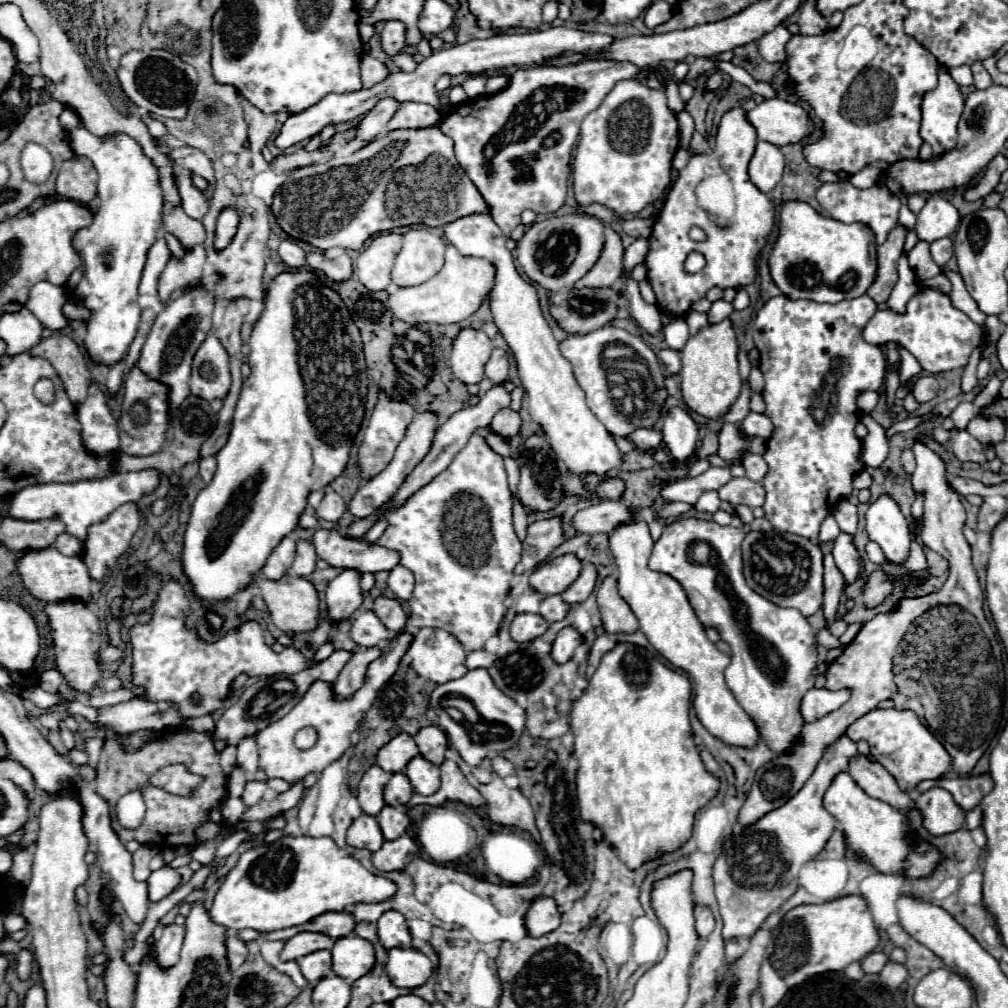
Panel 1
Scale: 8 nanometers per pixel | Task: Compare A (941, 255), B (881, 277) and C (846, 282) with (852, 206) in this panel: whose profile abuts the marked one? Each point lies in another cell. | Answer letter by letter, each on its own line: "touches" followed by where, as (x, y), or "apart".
A: apart
B: touches (886, 237)
C: touches (852, 222)

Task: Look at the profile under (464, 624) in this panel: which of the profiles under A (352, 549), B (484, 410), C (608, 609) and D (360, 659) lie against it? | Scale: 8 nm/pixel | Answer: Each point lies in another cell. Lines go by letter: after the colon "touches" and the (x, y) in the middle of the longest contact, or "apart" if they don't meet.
A: touches (389, 550)
B: touches (431, 479)
C: apart
D: apart

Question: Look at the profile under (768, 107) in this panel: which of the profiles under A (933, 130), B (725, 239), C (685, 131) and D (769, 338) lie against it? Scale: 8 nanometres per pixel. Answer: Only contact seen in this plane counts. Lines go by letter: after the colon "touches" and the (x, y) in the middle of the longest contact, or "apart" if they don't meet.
A: apart
B: touches (750, 124)
C: apart
D: apart

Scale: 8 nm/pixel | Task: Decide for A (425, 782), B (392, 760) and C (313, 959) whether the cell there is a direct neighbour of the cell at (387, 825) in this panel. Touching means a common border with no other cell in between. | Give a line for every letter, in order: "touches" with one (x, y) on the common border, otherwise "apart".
A: apart
B: apart
C: apart

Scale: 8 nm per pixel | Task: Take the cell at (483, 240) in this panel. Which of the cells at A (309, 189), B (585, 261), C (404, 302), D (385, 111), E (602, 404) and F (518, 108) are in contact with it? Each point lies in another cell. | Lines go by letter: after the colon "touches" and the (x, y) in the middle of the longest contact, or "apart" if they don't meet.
A: touches (461, 217)
B: touches (522, 271)
C: touches (482, 259)
D: apart
E: touches (582, 391)
F: touches (496, 224)

